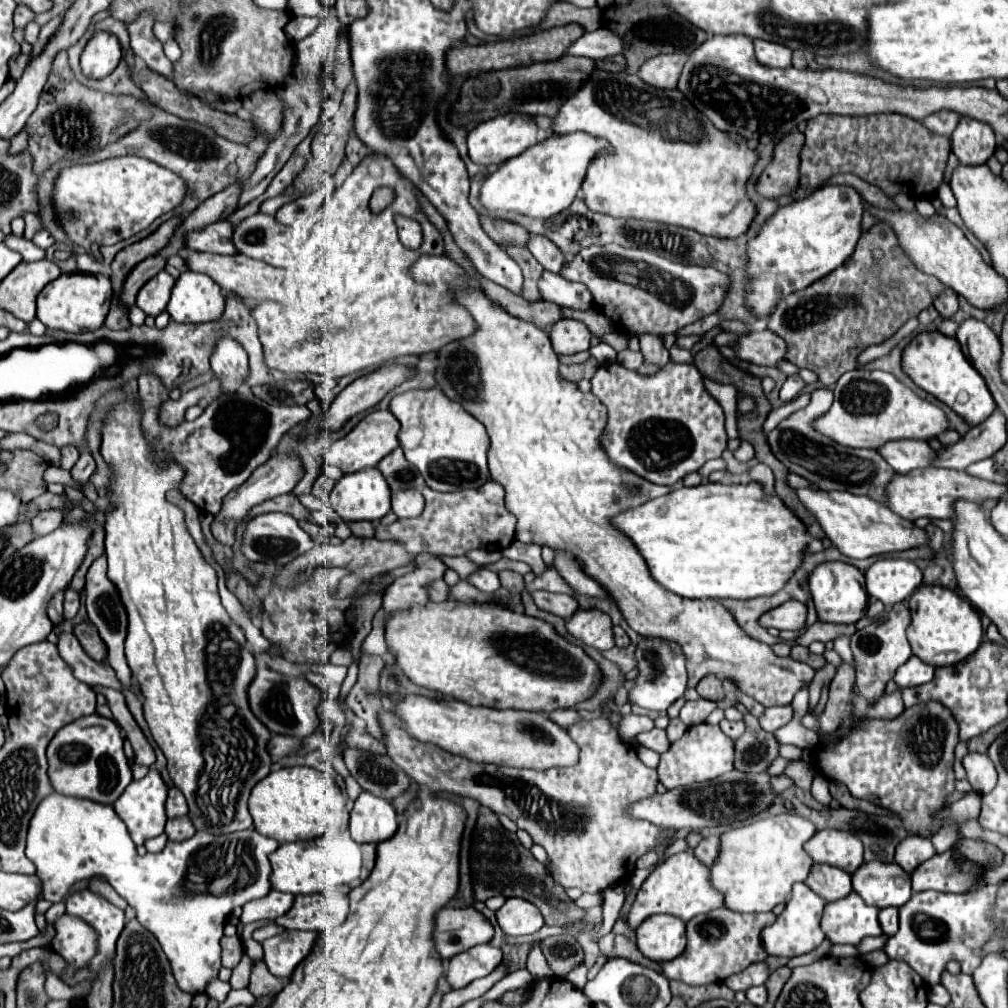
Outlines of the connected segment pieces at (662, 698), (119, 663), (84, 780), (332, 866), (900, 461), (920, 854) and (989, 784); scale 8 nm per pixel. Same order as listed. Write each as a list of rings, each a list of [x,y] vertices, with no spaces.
[[[647,639],[635,651],[639,677],[635,679],[635,689],[629,693],[629,701],[637,703],[645,709],[667,711],[671,703],[683,697],[687,689],[687,669],[685,669],[685,655],[679,645],[663,641],[663,639]]]
[[[105,555],[95,559],[93,565],[89,567],[89,573],[87,573],[87,613],[89,613],[91,623],[99,629],[101,639],[107,643],[107,649],[109,649],[107,661],[115,669],[119,683],[125,689],[131,689],[133,687],[131,671],[127,667],[125,653],[123,653],[123,643],[125,643],[125,637],[127,637],[127,613],[125,613],[125,607],[121,603],[121,597],[119,597],[115,585],[107,577],[107,559],[105,559]]]
[[[97,713],[81,717],[59,729],[47,747],[49,779],[53,789],[61,795],[85,797],[109,805],[115,803],[125,787],[133,781],[119,731],[121,729],[113,719],[105,719]]]
[[[325,833],[313,841],[295,841],[295,843],[283,843],[277,851],[269,855],[273,873],[271,873],[271,887],[283,893],[293,895],[309,895],[309,893],[321,893],[331,879],[331,883],[343,885],[351,883],[361,873],[361,845],[355,843],[345,833]]]
[[[899,439],[889,441],[879,449],[885,461],[899,473],[907,475],[917,467],[929,467],[933,463],[933,447],[921,439]]]
[[[907,835],[899,845],[897,845],[897,851],[895,851],[895,863],[911,873],[917,865],[921,865],[923,861],[931,859],[935,855],[935,849],[931,845],[929,839],[925,837],[917,837],[917,835]]]
[[[967,753],[963,757],[963,767],[967,771],[967,781],[973,791],[989,793],[997,783],[997,771],[985,753]]]

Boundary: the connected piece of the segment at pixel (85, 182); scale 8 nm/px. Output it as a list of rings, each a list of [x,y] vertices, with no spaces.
[[[129,155],[129,157],[115,157],[115,159],[99,161],[93,165],[73,165],[73,167],[63,169],[55,183],[55,211],[67,237],[75,245],[87,249],[91,243],[115,245],[123,239],[137,235],[139,231],[147,229],[157,217],[181,205],[181,201],[185,199],[185,193],[187,193],[187,183],[183,183],[183,179],[177,177],[173,171],[159,167],[157,163],[149,159]]]

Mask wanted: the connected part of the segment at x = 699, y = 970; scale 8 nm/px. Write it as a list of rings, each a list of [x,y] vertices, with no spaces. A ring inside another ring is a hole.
[[[727,907],[715,909],[707,915],[697,915],[687,921],[687,947],[673,959],[665,961],[663,971],[667,979],[677,979],[687,985],[721,983],[729,975],[747,969],[751,963],[765,961],[767,953],[761,945],[761,929],[775,921],[775,913],[733,913]]]

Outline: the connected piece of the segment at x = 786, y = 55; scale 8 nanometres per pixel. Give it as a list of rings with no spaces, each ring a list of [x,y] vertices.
[[[755,39],[753,43],[755,43],[755,55],[761,65],[781,67],[781,69],[791,67],[791,49],[789,47],[771,43],[771,41],[761,41],[761,39]]]

